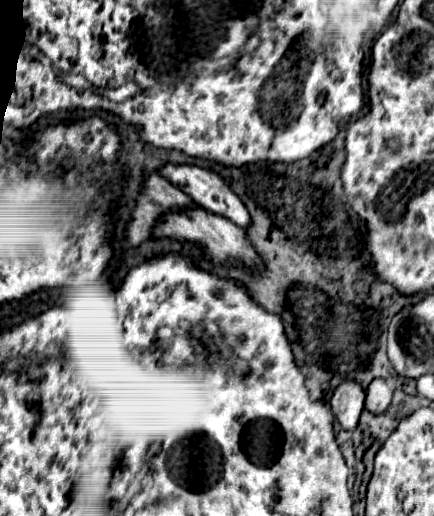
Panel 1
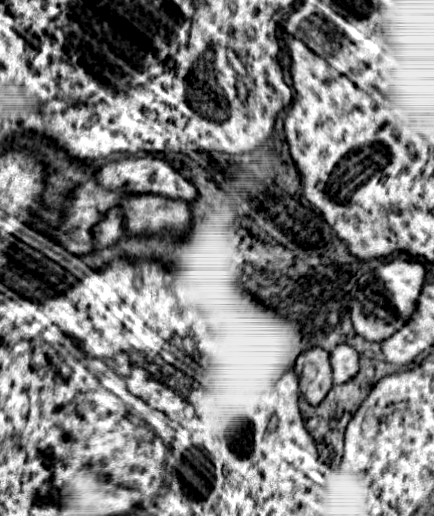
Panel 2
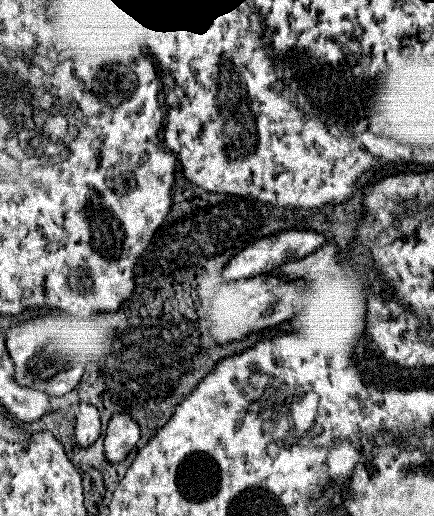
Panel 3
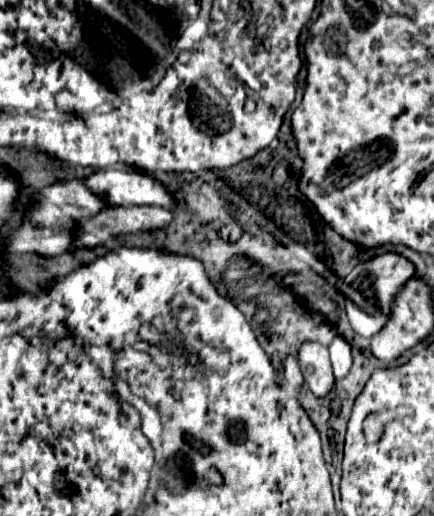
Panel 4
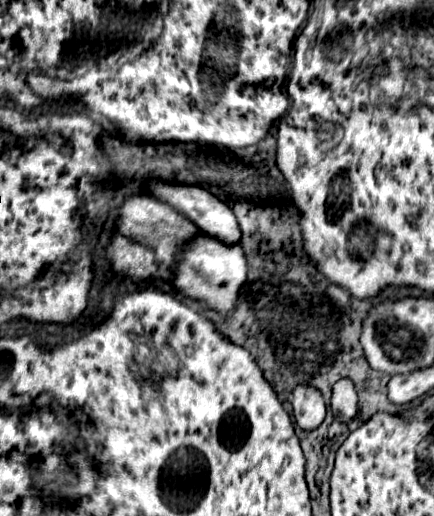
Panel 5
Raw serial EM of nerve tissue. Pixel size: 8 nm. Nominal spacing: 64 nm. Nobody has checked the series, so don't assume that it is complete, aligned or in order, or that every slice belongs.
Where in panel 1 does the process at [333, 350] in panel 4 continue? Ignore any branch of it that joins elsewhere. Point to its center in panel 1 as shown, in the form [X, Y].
[379, 396]

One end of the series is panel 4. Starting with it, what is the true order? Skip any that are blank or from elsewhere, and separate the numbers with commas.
4, 2, 1, 3, 5

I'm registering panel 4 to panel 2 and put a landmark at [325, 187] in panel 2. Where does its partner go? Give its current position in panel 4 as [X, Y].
[320, 181]

